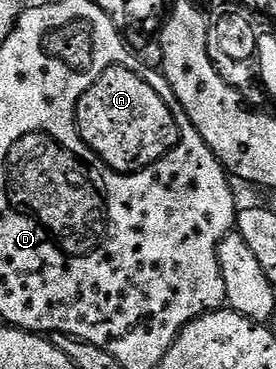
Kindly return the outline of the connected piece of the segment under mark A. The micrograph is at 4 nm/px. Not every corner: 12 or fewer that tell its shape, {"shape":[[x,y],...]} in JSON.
{"shape":[[110,67],[77,101],[85,145],[122,175],[179,144],[155,84]]}

